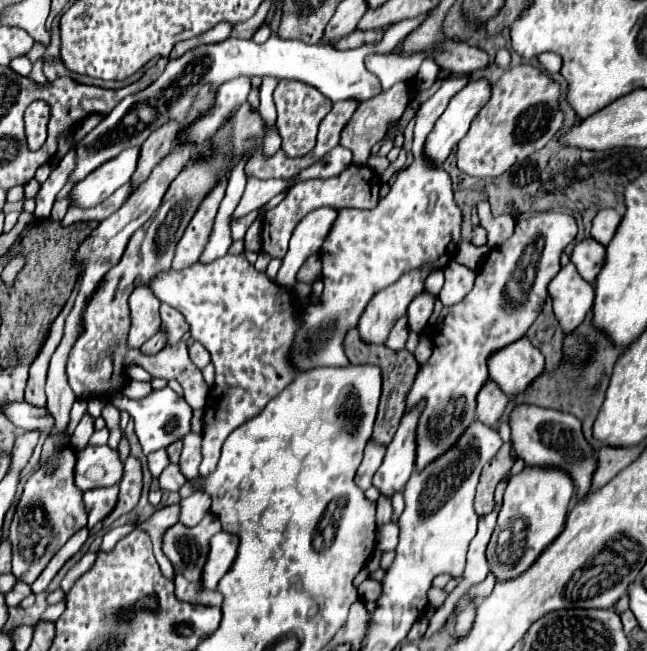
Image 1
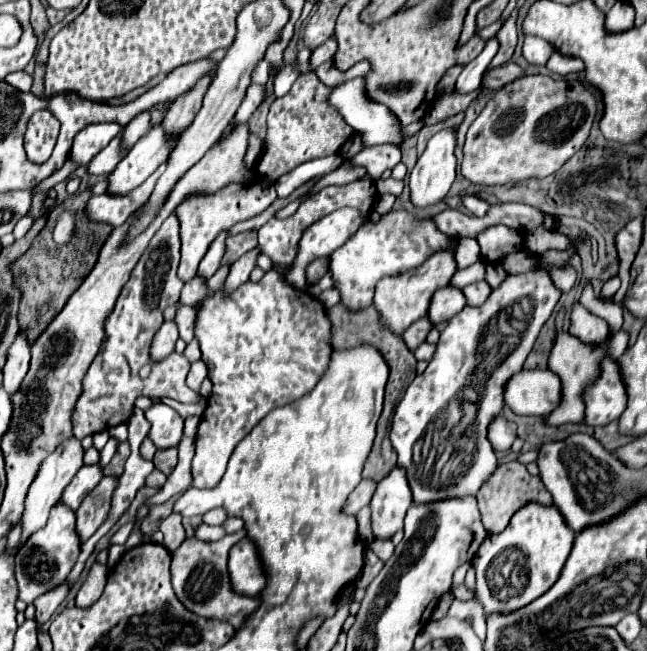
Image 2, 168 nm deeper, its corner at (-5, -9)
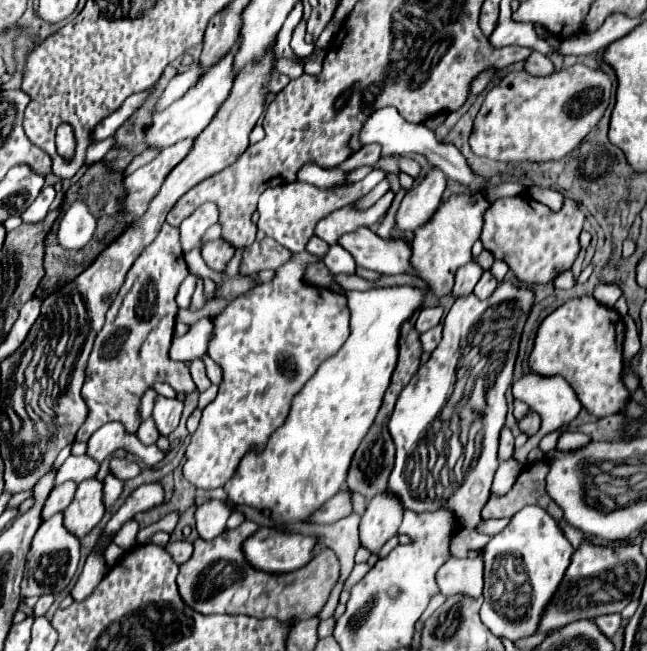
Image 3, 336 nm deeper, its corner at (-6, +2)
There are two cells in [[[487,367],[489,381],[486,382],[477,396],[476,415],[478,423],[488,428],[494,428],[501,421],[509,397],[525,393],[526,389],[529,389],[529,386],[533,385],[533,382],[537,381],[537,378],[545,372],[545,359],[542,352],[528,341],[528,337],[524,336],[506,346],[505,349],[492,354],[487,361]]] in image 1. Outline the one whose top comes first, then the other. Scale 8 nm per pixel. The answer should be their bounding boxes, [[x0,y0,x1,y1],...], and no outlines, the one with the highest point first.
[[487,336,545,397],[477,381,509,428]]

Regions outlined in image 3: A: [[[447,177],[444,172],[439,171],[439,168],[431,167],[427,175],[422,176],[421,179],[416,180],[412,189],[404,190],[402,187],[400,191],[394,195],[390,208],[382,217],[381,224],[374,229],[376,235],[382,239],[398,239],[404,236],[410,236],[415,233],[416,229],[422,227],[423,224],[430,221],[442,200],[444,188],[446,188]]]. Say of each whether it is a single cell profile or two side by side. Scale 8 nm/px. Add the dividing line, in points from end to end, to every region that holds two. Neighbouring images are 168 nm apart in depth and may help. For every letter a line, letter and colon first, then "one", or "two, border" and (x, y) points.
A: two, border (406, 191), (399, 202), (394, 216), (395, 222), (393, 225), (399, 232), (400, 237)

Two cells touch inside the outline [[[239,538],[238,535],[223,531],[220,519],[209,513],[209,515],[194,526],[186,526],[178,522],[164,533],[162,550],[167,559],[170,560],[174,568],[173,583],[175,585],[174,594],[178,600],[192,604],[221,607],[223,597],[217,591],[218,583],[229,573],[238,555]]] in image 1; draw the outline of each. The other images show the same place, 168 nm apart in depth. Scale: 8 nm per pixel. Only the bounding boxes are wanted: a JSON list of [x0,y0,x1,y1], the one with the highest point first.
[[162,512,223,607],[203,531,238,590]]

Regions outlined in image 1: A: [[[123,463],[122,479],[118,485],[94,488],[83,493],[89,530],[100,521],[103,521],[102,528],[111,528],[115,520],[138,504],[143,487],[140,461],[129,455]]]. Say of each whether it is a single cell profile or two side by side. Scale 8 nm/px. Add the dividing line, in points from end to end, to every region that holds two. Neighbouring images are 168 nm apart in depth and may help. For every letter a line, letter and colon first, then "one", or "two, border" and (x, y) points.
A: two, border (118, 485), (116, 503), (103, 520)

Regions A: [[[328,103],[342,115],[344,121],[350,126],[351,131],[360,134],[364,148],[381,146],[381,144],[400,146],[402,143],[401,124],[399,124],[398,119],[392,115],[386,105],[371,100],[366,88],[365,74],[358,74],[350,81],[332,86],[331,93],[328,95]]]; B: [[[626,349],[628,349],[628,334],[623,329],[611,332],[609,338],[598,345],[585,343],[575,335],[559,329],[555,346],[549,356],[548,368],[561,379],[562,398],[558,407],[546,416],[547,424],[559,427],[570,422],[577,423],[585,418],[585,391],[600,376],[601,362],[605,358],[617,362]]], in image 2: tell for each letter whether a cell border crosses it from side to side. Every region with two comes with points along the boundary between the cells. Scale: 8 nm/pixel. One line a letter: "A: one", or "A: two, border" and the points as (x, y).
A: one
B: one

